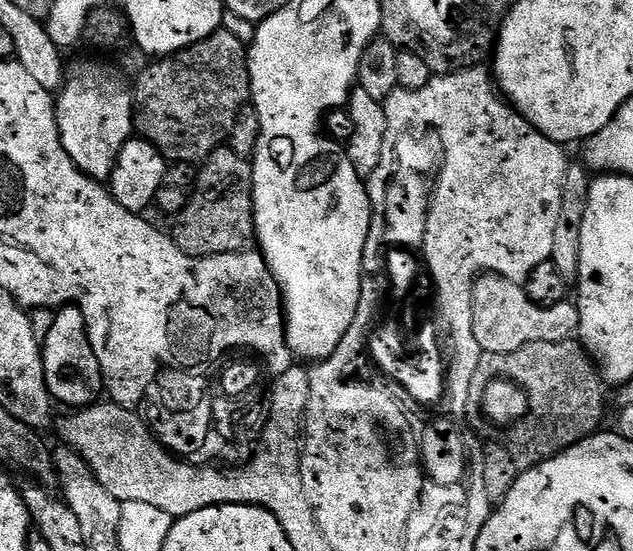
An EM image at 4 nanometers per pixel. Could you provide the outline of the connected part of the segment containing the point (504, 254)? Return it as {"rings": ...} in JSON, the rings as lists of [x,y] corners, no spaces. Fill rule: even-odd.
{"rings":[[[485,66],[465,68],[462,72],[452,72],[446,76],[434,75],[421,89],[405,89],[398,87],[385,101],[385,117],[387,122],[407,122],[413,120],[413,112],[423,112],[423,122],[431,122],[437,140],[447,146],[447,166],[443,168],[443,184],[441,192],[429,188],[425,190],[425,212],[423,212],[423,238],[417,244],[417,256],[413,258],[413,265],[422,265],[428,277],[433,277],[435,286],[439,288],[439,304],[441,312],[473,312],[473,282],[482,274],[497,274],[508,280],[514,279],[515,273],[509,268],[501,268],[501,264],[525,264],[532,266],[542,264],[553,259],[551,245],[555,243],[555,221],[559,218],[559,206],[563,202],[563,182],[565,172],[570,161],[565,160],[566,149],[551,138],[539,134],[530,124],[520,116],[513,105],[504,99],[491,75],[490,69]]]}

